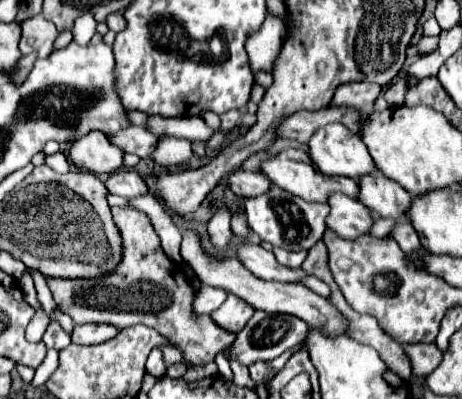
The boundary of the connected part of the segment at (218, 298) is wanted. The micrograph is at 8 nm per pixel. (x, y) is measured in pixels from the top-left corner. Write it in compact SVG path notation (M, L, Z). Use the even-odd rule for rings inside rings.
M201 284L199 292L194 297L193 311L196 314L210 315L216 311L227 298L227 292L220 288Z

